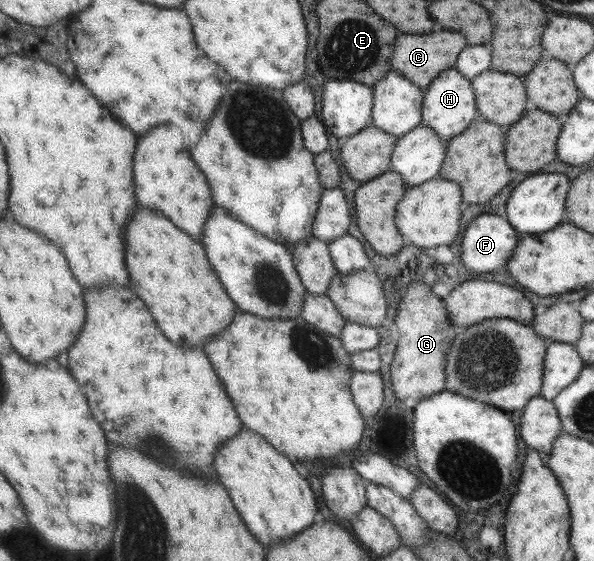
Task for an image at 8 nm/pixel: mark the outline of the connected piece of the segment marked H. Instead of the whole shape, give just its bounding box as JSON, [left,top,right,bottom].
[420,69,478,142]

